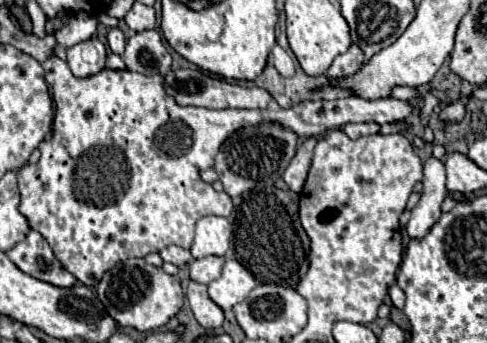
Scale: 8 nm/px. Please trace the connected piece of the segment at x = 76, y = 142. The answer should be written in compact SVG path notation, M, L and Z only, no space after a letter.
M52 56L48 60L42 62L42 68L46 72L46 84L50 84L52 88L52 98L54 98L54 104L56 104L56 116L54 116L54 128L52 128L52 138L40 142L40 160L36 164L26 164L22 166L22 170L18 170L18 188L20 188L20 206L18 210L28 218L28 224L32 230L38 230L46 242L50 244L50 248L54 250L56 258L62 262L62 266L74 274L84 286L88 288L94 288L102 276L106 274L106 270L110 270L114 264L122 262L122 260L128 260L128 258L144 258L152 252L160 252L164 246L168 244L178 244L182 248L190 248L192 246L192 240L194 240L194 224L198 218L204 216L221 216L228 218L233 210L233 202L228 194L224 192L216 192L212 188L212 184L206 184L202 178L200 178L200 172L202 170L208 170L214 166L214 158L218 153L220 144L233 134L236 130L244 128L244 126L250 126L250 124L258 124L260 120L272 120L272 122L278 122L290 130L294 130L298 136L302 138L310 138L310 136L320 136L320 134L328 134L330 130L338 130L342 128L344 124L348 122L378 122L378 124L386 124L386 122L400 122L400 120L406 120L410 114L412 114L412 104L404 102L404 100L396 100L396 98L386 98L386 100L364 100L364 98L358 98L358 96L348 96L348 98L340 98L340 100L316 100L316 102L302 102L294 108L288 108L288 110L282 110L282 108L274 108L274 110L260 110L260 109L230 109L223 110L208 109L196 106L178 106L166 92L164 92L164 80L162 76L144 76L144 74L138 74L138 72L130 72L130 70L100 70L98 74L90 76L90 78L74 78L68 64L64 60L60 60L58 56Z

